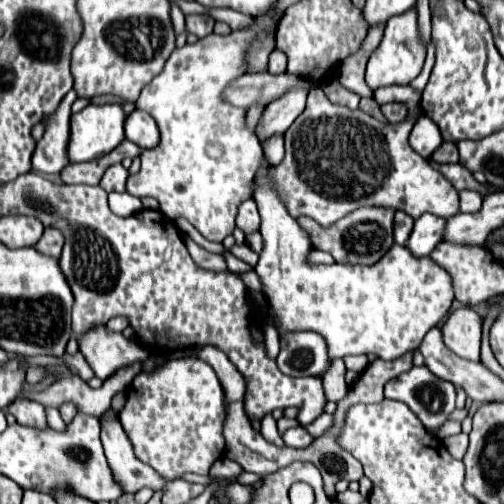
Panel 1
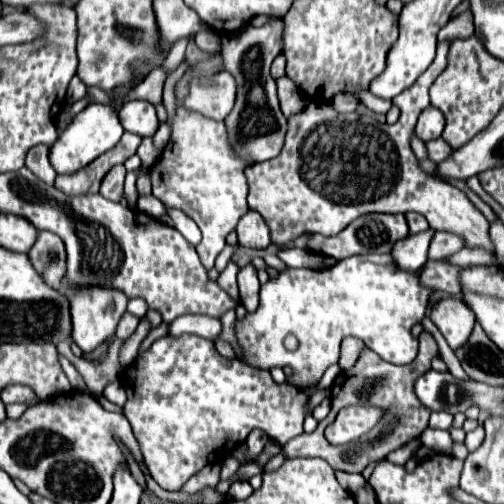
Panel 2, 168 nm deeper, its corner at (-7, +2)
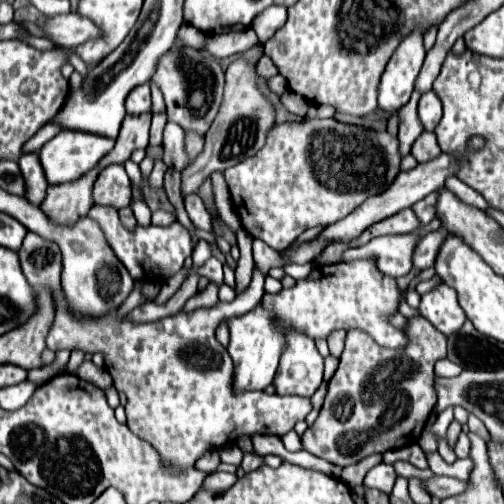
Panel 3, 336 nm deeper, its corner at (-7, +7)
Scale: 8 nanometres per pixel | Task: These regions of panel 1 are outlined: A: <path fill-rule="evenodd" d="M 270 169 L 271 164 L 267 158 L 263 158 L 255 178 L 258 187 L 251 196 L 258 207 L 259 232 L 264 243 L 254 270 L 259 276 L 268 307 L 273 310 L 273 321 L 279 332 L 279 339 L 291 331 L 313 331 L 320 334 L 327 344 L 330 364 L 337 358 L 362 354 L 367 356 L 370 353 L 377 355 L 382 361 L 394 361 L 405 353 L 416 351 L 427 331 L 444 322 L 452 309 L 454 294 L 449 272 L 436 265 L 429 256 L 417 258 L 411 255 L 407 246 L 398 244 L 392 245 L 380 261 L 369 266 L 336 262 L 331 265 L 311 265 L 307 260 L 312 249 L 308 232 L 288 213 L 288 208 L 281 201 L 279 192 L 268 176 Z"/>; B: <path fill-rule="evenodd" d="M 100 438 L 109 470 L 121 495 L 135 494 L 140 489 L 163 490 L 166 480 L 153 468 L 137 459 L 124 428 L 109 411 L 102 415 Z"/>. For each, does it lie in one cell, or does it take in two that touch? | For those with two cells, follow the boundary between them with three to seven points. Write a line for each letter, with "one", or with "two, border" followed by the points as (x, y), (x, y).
A: one
B: one

